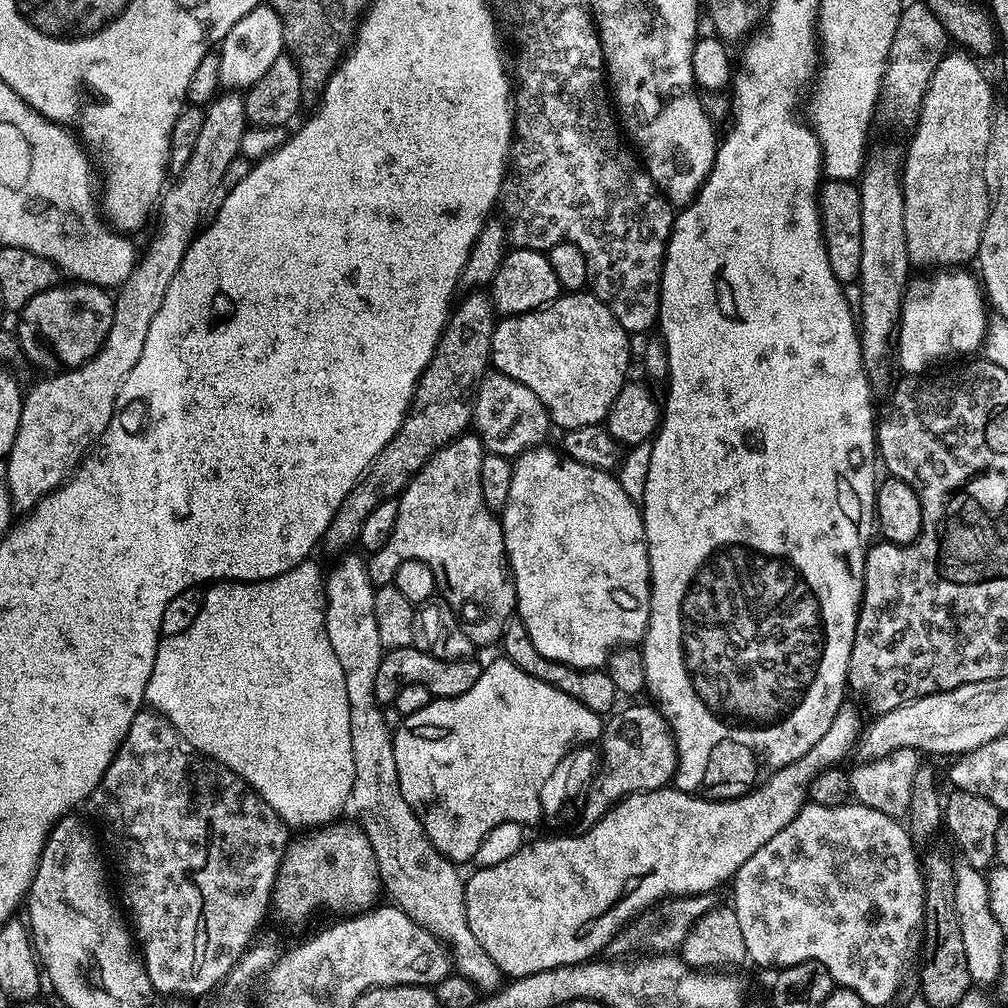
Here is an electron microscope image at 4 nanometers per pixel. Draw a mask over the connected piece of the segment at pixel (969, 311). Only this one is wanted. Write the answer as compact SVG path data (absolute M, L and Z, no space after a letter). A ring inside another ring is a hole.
M940 270L937 276L924 276L921 280L913 279L904 293L904 306L900 310L898 325L898 343L895 355L900 355L900 364L908 374L924 374L933 367L935 360L943 356L960 356L963 352L972 352L984 342L986 315L984 316L985 297L982 284L975 275L967 276L964 270Z

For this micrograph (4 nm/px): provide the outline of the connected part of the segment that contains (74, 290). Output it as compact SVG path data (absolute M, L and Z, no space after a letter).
M70 283L65 288L57 286L34 294L23 312L19 313L21 324L14 328L14 332L22 345L23 355L25 352L30 359L36 360L43 348L49 348L64 363L61 365L75 366L86 363L104 345L114 318L113 297L94 284Z

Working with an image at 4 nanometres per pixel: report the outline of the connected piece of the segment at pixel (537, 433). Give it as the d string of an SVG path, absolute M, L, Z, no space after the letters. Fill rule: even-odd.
M495 370L485 372L480 385L476 387L472 424L475 435L479 436L487 451L509 458L519 456L527 448L543 445L544 435L550 429L548 412L542 406L538 394L522 386L522 382Z

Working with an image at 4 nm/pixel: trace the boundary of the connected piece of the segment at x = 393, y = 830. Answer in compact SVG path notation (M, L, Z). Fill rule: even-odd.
M345 555L336 569L327 573L324 581L324 625L330 646L338 658L338 666L342 666L342 674L346 678L346 698L350 702L350 750L354 750L354 786L350 790L347 802L349 809L356 811L355 819L363 828L366 838L370 838L370 846L374 846L374 858L378 862L380 883L383 891L392 895L391 903L402 909L418 926L422 926L448 949L451 963L459 975L464 976L481 993L491 994L502 984L500 967L482 950L478 938L470 930L470 922L466 918L466 902L464 901L465 877L455 863L447 860L428 840L426 830L420 819L410 810L410 802L402 798L402 790L398 782L398 766L394 762L393 725L388 725L384 717L385 709L376 701L374 694L374 678L378 675L378 666L382 662L385 649L378 638L378 622L374 622L373 585L365 557Z

